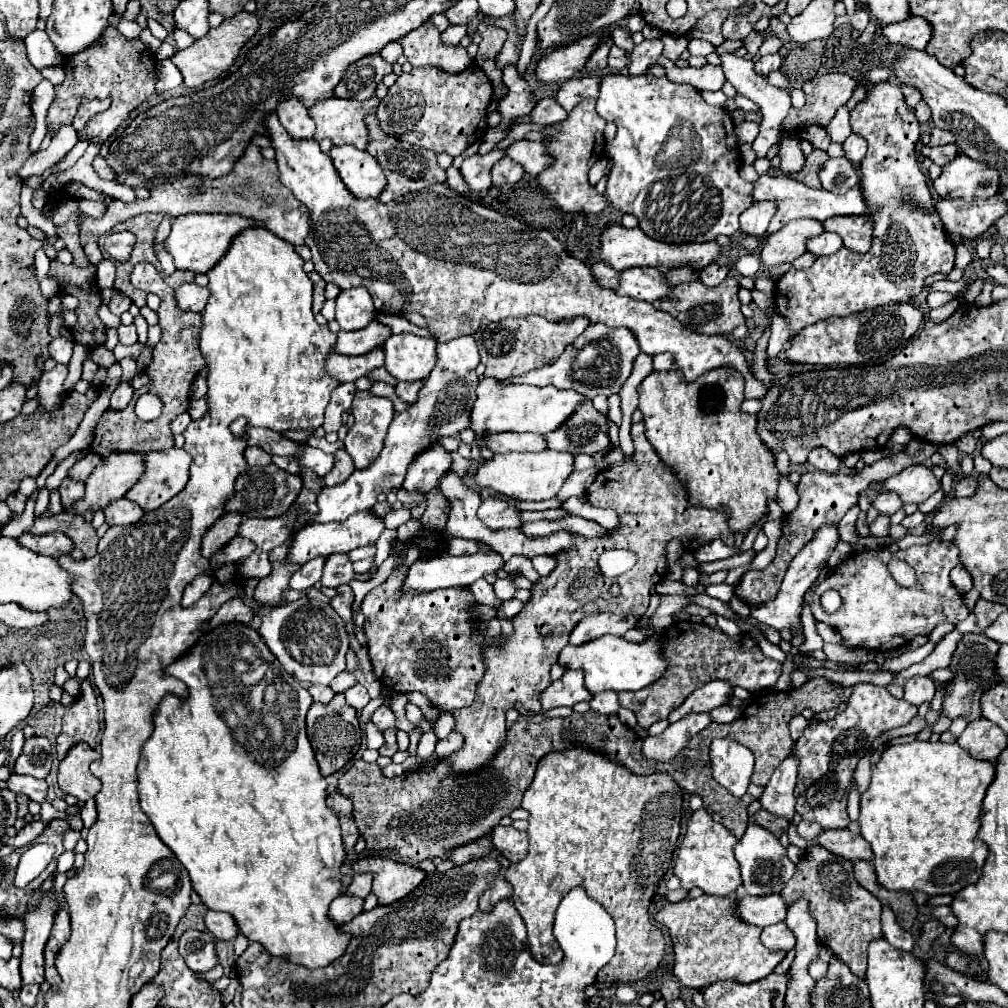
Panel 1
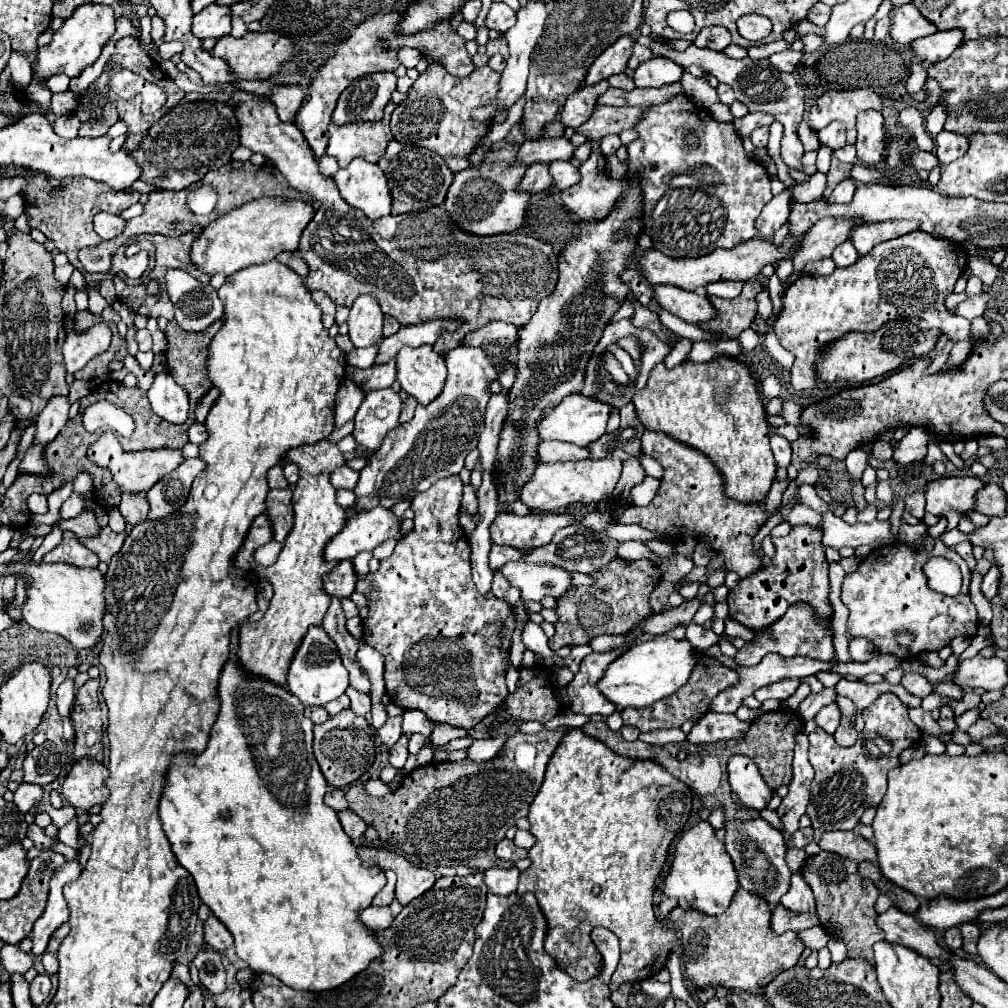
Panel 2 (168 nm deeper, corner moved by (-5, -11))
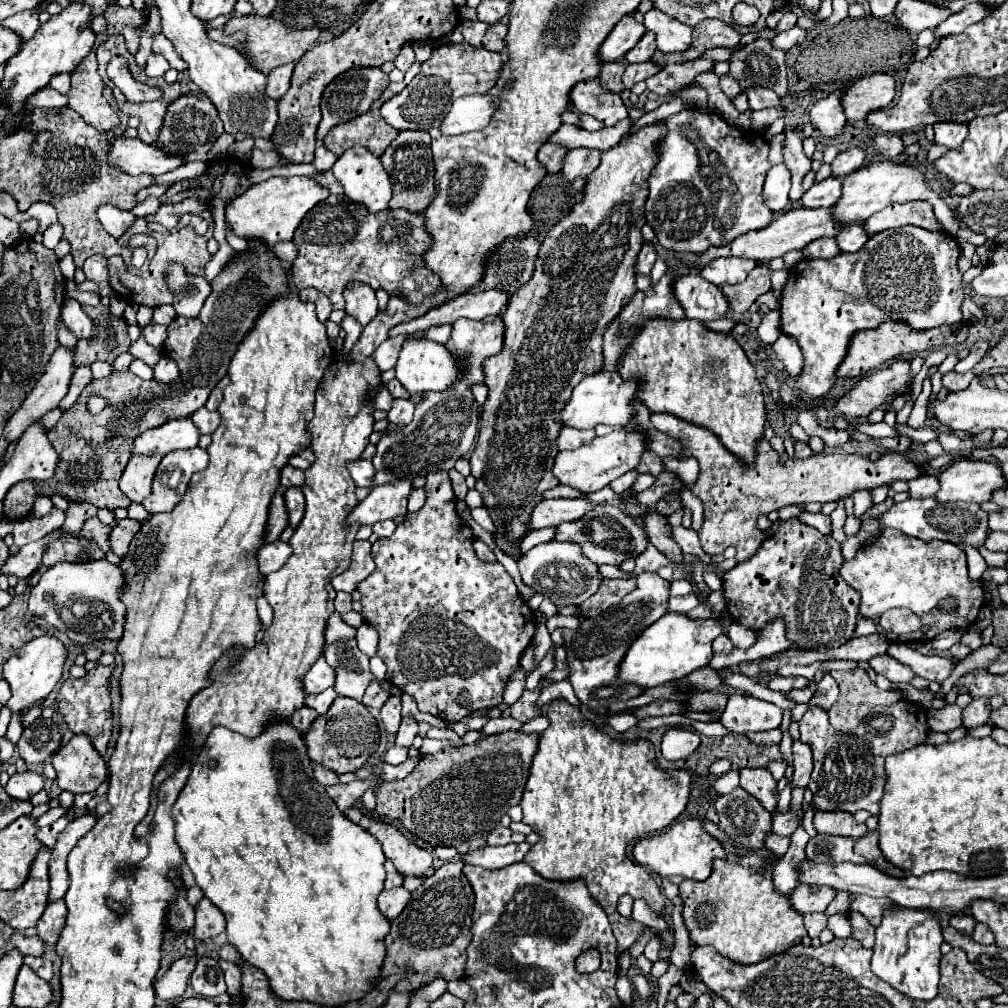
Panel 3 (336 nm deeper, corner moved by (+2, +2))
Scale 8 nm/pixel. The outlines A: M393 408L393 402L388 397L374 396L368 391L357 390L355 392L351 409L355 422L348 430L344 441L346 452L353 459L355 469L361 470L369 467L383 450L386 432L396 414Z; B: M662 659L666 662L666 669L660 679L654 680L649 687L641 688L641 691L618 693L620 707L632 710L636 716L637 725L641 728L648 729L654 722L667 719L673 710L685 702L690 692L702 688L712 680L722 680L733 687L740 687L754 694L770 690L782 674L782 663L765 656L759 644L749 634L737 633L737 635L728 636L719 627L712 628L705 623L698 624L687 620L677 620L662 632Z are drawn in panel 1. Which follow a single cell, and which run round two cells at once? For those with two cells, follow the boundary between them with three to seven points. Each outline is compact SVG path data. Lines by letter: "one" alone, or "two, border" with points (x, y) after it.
A: one
B: one

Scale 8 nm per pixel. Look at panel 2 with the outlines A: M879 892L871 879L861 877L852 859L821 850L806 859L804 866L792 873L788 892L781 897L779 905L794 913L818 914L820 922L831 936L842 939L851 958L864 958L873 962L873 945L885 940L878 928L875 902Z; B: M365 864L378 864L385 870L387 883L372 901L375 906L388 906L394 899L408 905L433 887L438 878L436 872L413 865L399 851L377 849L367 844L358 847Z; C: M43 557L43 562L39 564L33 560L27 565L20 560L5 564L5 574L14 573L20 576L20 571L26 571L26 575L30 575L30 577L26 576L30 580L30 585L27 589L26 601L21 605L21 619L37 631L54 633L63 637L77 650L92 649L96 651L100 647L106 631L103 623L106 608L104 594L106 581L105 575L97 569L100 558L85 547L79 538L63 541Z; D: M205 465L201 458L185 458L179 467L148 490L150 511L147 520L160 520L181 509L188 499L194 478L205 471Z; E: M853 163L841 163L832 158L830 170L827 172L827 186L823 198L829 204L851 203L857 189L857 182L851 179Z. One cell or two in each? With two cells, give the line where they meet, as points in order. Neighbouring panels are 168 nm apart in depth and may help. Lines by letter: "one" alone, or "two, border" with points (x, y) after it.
A: two, border (801, 870), (802, 877), (814, 895), (814, 905), (817, 913)
B: two, border (385, 870), (389, 869), (396, 876), (394, 885), (395, 898)
C: two, border (43, 562), (66, 562), (80, 567), (96, 568)
D: one
E: two, border (850, 178), (843, 179), (824, 198)

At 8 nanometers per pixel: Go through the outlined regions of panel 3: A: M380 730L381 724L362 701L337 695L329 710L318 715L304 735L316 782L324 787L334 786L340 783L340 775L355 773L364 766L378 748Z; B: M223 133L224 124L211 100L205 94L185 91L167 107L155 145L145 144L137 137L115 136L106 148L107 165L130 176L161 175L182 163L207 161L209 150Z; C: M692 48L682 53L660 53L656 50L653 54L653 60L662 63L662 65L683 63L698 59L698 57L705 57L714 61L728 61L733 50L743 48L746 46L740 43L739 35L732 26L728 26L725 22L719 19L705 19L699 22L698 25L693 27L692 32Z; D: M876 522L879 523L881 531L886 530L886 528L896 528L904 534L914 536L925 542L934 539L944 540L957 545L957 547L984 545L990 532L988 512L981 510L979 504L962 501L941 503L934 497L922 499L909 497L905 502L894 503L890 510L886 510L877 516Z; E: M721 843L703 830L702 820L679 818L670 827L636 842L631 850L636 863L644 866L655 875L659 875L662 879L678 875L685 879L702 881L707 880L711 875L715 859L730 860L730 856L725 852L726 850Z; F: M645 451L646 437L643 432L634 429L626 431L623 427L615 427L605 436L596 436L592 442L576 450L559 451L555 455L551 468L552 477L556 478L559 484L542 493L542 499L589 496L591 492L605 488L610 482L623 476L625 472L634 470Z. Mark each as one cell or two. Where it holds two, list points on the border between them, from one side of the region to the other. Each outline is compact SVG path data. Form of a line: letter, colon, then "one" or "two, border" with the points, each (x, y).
A: two, border (314, 765), (319, 763), (329, 767), (339, 775)
B: two, border (154, 145), (167, 154), (176, 156), (182, 162)
C: two, border (739, 43), (733, 47), (710, 47), (700, 56)
D: one
E: one
F: two, border (559, 484), (566, 483), (583, 495)

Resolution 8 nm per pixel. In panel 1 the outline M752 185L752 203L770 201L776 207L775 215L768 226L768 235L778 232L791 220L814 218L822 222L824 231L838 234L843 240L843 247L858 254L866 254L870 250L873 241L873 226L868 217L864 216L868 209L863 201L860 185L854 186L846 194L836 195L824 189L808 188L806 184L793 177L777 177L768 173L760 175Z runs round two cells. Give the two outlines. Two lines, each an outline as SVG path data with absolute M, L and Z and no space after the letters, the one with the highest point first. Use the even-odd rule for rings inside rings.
M762 174L759 179L752 183L751 192L752 203L770 201L775 204L776 212L768 226L768 235L778 232L791 220L800 218L814 218L822 222L832 218L832 216L865 215L868 212L865 201L863 201L860 185L854 186L846 194L836 195L824 189L808 188L803 182L793 179L793 177L783 177Z
M864 215L849 216L832 216L822 223L824 231L838 234L843 240L843 247L858 252L858 254L866 254L870 250L873 241L873 226L868 217Z

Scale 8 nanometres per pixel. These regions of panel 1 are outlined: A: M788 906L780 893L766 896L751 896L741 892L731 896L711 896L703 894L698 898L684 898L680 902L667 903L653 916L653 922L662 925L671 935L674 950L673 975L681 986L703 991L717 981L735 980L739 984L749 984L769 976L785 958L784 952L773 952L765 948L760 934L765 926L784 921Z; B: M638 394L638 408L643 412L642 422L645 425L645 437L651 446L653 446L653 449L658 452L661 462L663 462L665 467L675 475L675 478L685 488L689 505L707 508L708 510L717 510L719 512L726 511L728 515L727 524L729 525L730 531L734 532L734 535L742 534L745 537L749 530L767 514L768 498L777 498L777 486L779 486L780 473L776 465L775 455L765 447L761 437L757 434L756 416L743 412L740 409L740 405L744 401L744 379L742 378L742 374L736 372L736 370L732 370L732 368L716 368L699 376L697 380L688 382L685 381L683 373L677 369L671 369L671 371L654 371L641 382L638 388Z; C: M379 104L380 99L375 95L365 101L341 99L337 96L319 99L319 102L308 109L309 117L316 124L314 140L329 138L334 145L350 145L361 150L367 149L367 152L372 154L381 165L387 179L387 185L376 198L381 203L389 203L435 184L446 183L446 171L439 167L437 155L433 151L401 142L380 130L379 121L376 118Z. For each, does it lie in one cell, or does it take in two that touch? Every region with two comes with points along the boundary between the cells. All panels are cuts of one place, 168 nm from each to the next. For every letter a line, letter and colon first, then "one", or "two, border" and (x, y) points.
A: two, border (741, 893), (734, 903), (733, 912), (744, 923), (754, 924), (762, 928)
B: one
C: two, border (375, 113), (371, 112), (363, 119), (368, 137), (365, 145), (366, 148)

